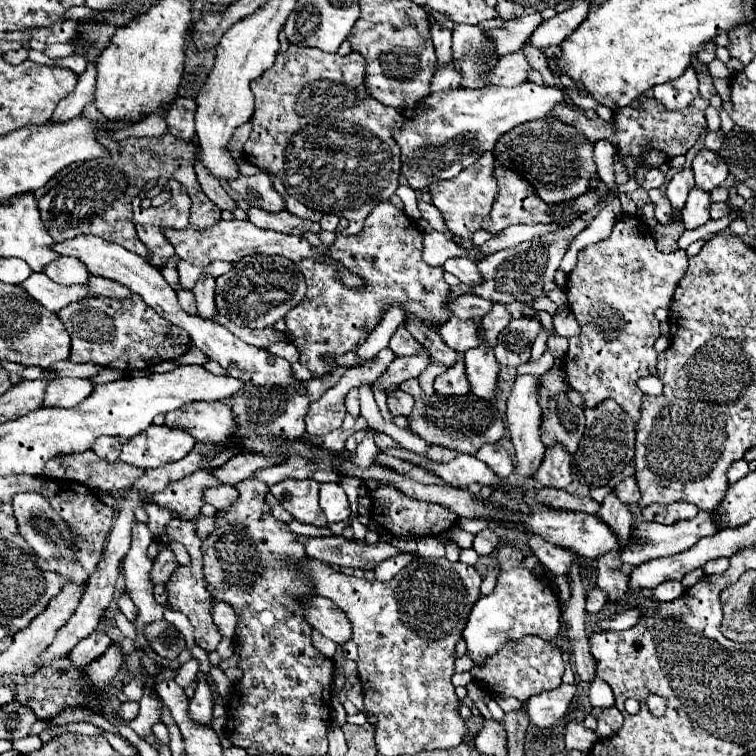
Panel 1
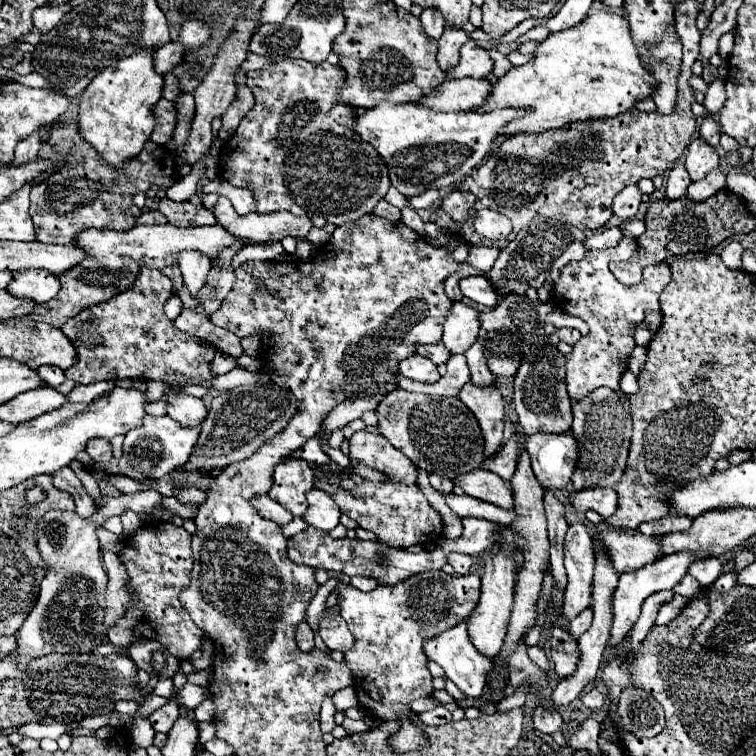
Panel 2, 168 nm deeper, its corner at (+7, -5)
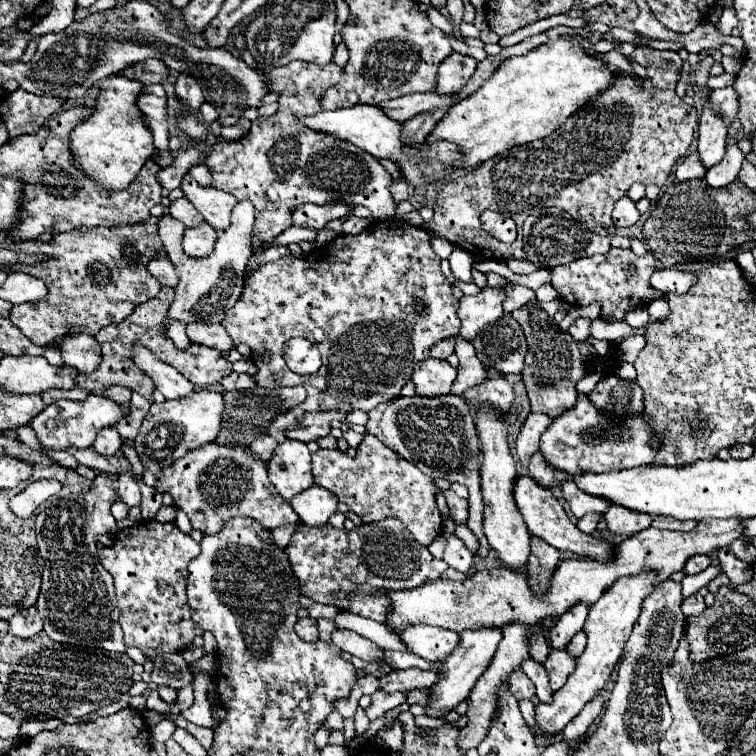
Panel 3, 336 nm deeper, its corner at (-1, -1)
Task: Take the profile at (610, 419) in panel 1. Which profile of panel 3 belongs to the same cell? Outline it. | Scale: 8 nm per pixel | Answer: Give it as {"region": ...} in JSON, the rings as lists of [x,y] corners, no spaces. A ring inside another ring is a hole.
{"region":[[[610,374],[600,380],[588,394],[588,400],[610,418],[624,418],[628,414],[642,414],[642,390],[634,380],[622,380]]]}

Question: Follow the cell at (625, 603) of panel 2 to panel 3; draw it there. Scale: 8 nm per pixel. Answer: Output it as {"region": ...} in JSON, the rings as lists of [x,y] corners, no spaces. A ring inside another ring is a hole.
{"region":[[[654,570],[644,572],[644,574],[636,574],[636,576],[624,576],[616,584],[612,584],[600,596],[600,600],[590,608],[588,620],[584,624],[584,632],[588,634],[588,646],[586,646],[584,654],[578,658],[576,672],[556,692],[556,702],[552,702],[552,706],[544,706],[544,704],[536,706],[536,722],[544,734],[562,732],[562,728],[574,716],[578,716],[582,712],[582,708],[594,698],[594,694],[606,688],[606,682],[610,680],[614,666],[622,658],[624,646],[628,642],[628,636],[632,634],[632,626],[638,620],[644,598],[650,596],[654,592],[654,588],[660,584],[662,584],[662,580],[658,578],[658,574]]]}

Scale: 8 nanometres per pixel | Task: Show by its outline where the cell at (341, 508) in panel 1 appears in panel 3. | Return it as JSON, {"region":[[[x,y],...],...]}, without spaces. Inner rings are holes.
{"region":[[[312,486],[312,488],[296,494],[296,498],[292,498],[290,506],[294,508],[294,512],[300,516],[300,520],[304,524],[318,528],[318,526],[328,524],[328,518],[332,514],[336,514],[338,498],[330,490]]]}

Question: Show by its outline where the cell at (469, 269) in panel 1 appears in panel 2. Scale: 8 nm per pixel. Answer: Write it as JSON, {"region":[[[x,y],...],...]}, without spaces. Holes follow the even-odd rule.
{"region":[[[484,276],[462,278],[460,290],[462,290],[464,296],[468,296],[470,300],[474,300],[478,304],[484,304],[484,306],[490,306],[490,308],[500,304],[500,296],[496,296],[496,290],[492,288],[488,278],[484,278]]]}

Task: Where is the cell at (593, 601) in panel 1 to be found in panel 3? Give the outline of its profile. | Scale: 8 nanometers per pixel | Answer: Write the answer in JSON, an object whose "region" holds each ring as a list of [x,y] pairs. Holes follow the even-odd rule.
{"region":[[[580,630],[580,632],[570,640],[570,644],[568,644],[566,648],[568,648],[568,652],[570,652],[570,654],[580,656],[580,654],[584,652],[584,648],[586,648],[586,632],[584,632],[584,630]]]}

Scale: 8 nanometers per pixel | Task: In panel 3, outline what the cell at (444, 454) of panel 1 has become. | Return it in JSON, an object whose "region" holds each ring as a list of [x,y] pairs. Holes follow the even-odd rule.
{"region":[[[444,490],[442,494],[444,494],[446,502],[448,502],[450,516],[452,516],[456,522],[466,522],[466,520],[468,520],[468,500],[456,496],[452,490]]]}

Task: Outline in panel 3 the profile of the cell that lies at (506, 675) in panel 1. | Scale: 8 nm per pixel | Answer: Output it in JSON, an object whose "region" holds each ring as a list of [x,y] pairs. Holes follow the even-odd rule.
{"region":[[[532,634],[530,638],[530,656],[536,660],[536,662],[544,662],[548,658],[548,642],[542,634]]]}

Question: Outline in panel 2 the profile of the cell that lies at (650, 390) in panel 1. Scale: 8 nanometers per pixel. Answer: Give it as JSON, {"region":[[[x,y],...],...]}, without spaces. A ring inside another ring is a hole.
{"region":[[[626,370],[626,374],[624,374],[624,378],[622,378],[622,382],[620,382],[622,386],[622,392],[624,394],[636,394],[638,392],[638,382],[636,382],[636,376],[630,372],[630,370]]]}

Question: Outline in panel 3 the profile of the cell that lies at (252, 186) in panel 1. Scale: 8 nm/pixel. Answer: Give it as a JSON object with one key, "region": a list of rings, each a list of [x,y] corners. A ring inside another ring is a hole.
{"region":[[[242,200],[232,210],[232,224],[228,230],[224,230],[218,236],[216,248],[210,254],[210,258],[194,260],[188,258],[182,250],[182,234],[186,226],[172,216],[160,218],[160,238],[166,246],[166,256],[176,268],[178,274],[178,286],[176,286],[176,298],[168,310],[168,320],[180,320],[184,324],[188,322],[222,322],[228,308],[236,304],[236,300],[242,294],[244,288],[244,272],[246,262],[252,254],[256,254],[252,244],[252,228],[254,228],[254,206],[250,200]]]}

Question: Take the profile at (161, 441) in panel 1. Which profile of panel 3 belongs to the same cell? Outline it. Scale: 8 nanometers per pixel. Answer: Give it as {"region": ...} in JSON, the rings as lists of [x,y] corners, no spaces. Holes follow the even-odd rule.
{"region":[[[198,390],[192,394],[192,398],[186,398],[184,402],[166,400],[162,404],[152,404],[134,440],[134,448],[140,456],[144,470],[150,472],[152,466],[166,468],[174,460],[184,458],[190,450],[196,450],[212,442],[220,430],[222,410],[224,410],[222,394],[212,390]]]}

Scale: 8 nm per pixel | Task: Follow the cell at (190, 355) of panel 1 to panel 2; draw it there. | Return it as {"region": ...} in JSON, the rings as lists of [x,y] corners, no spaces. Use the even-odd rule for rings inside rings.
{"region":[[[216,354],[214,362],[212,362],[212,370],[218,372],[218,374],[230,372],[234,366],[236,366],[236,360],[230,358],[230,356],[226,356],[226,354]]]}

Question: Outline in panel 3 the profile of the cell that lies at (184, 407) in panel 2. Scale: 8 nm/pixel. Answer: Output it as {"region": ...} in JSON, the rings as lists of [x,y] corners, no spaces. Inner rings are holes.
{"region":[[[134,346],[134,362],[144,370],[148,376],[152,376],[156,388],[164,394],[166,400],[182,400],[186,396],[192,396],[196,392],[194,384],[184,378],[176,368],[160,362],[152,352],[148,352],[144,346]]]}

